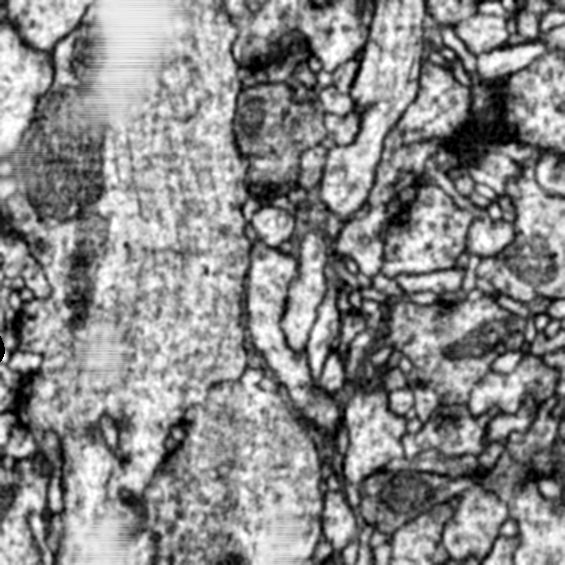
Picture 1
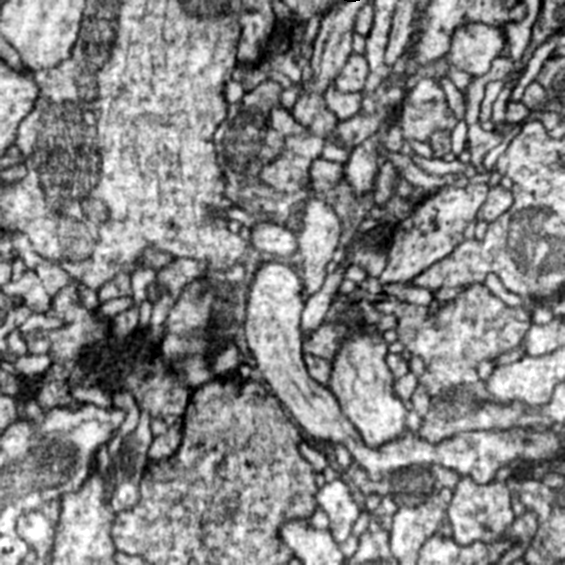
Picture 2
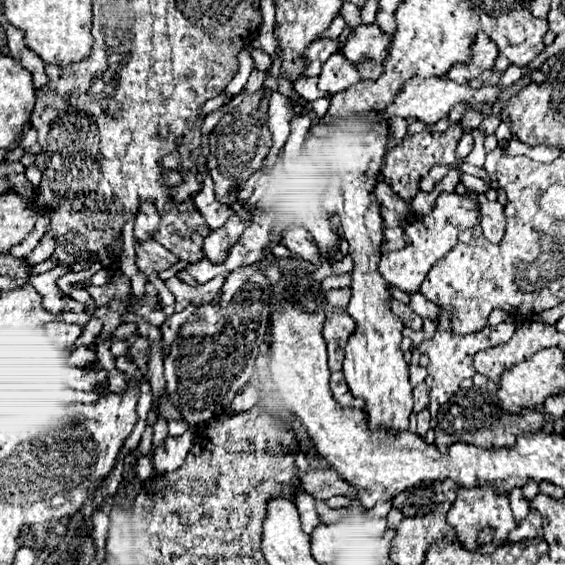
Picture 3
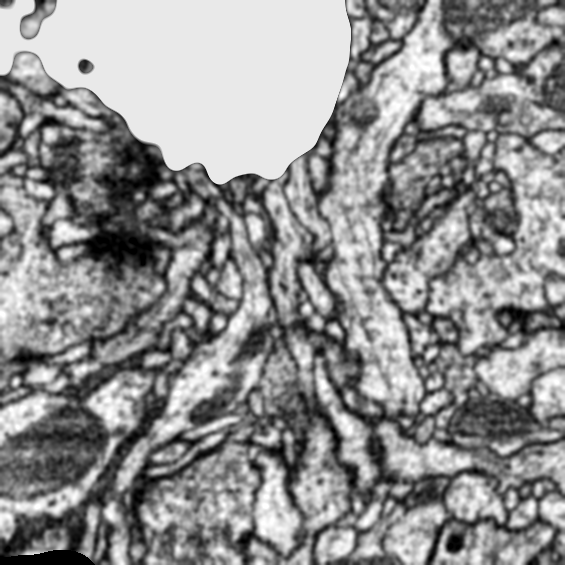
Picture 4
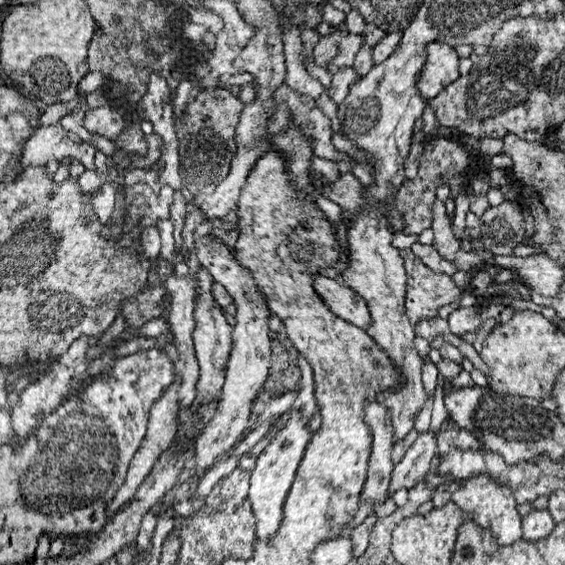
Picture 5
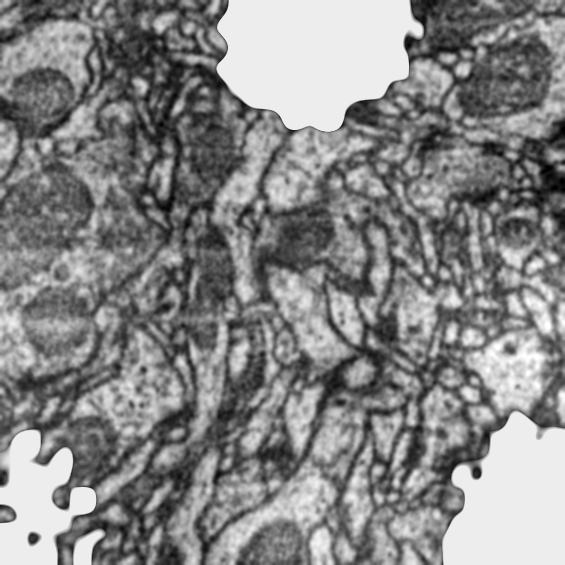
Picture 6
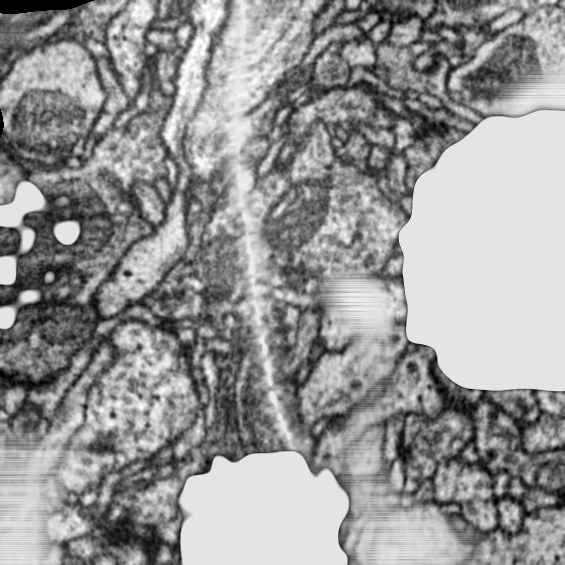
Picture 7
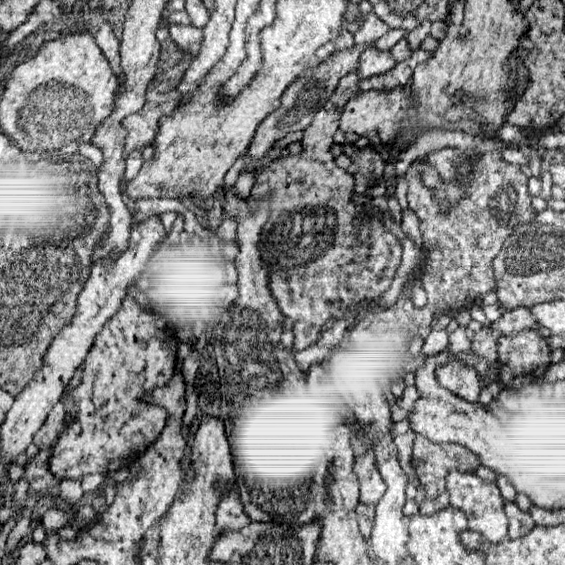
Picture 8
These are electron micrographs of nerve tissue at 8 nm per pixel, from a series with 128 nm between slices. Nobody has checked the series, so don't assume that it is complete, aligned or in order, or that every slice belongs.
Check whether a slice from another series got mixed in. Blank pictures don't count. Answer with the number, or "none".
none

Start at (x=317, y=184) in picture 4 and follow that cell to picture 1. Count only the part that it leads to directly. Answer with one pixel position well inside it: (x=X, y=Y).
(x=312, y=160)

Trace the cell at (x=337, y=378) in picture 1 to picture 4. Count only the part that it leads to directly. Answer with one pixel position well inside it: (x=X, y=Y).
(x=356, y=404)

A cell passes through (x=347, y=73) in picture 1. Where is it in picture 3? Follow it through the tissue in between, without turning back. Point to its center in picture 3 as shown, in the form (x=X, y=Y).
(x=368, y=41)

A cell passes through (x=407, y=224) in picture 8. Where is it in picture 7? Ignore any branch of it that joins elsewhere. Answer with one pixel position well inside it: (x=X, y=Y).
(x=398, y=162)

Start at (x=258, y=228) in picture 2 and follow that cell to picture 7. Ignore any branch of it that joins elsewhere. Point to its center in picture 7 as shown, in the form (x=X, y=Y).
(x=336, y=325)

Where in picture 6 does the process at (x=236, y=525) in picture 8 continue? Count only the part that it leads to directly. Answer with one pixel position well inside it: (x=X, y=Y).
(x=241, y=490)

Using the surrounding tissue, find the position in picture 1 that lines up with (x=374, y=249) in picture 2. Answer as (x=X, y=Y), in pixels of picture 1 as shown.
(x=371, y=248)

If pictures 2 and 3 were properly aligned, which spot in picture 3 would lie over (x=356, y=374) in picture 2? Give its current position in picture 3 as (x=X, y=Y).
(x=376, y=389)

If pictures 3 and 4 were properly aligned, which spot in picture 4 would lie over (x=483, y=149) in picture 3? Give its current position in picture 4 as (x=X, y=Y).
(x=481, y=143)

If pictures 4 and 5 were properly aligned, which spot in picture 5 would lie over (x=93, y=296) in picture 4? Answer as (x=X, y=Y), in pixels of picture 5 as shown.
(x=93, y=294)

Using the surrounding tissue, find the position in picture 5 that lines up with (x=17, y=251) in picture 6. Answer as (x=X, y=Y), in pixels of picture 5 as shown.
(x=26, y=258)

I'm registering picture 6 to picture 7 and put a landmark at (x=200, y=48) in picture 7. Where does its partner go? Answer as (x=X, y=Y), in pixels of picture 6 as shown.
(x=199, y=28)

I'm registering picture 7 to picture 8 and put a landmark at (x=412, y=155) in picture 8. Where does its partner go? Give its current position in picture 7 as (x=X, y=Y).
(x=407, y=136)

